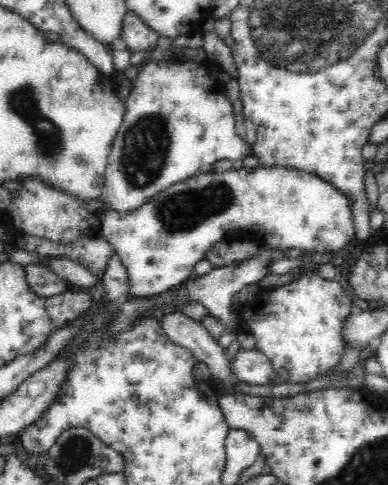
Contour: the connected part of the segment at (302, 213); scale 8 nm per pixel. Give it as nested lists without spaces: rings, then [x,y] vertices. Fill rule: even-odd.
[[[257,167],[247,170],[229,169],[193,176],[173,184],[154,195],[148,203],[128,214],[107,210],[102,216],[100,236],[115,249],[126,267],[126,298],[160,298],[166,291],[174,291],[194,276],[194,264],[204,259],[204,254],[220,240],[258,242],[281,252],[301,248],[308,252],[336,254],[354,239],[354,208],[352,197],[329,181],[309,172],[286,167]]]

